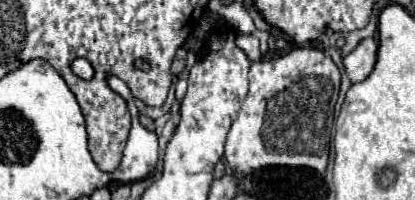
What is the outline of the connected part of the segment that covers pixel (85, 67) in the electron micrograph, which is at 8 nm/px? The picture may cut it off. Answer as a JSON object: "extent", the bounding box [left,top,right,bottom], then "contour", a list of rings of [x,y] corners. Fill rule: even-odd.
{"extent":[71,58,93,80],"contour":[[[75,58],[75,60],[71,62],[71,70],[73,70],[79,78],[85,78],[85,80],[93,78],[93,66],[91,66],[85,58]]]}

